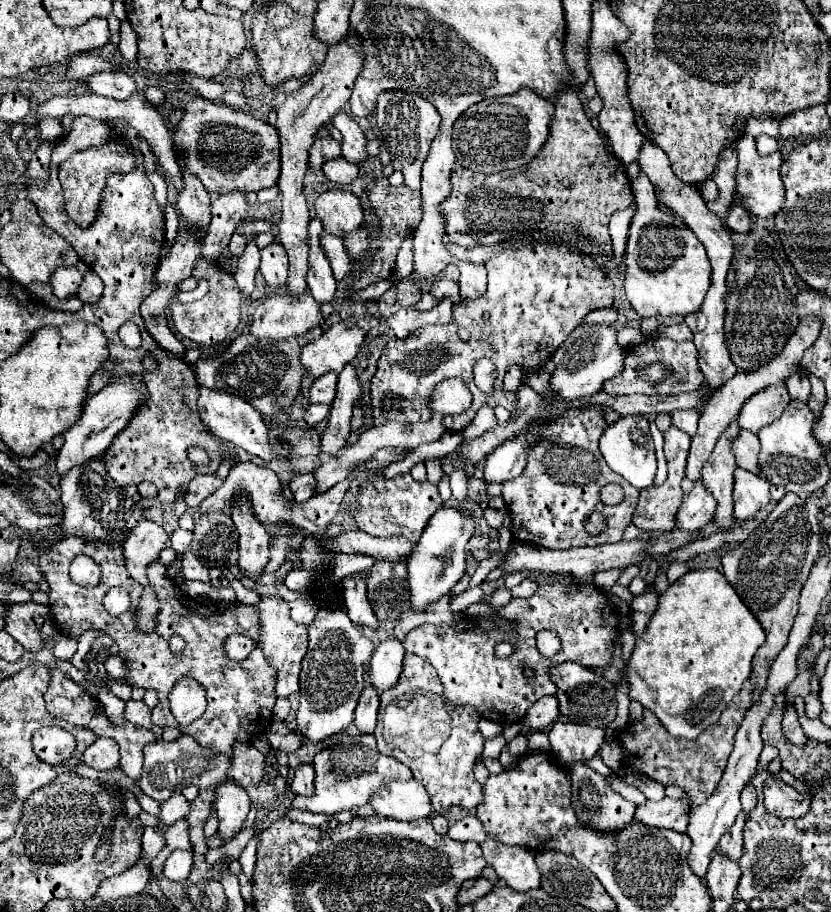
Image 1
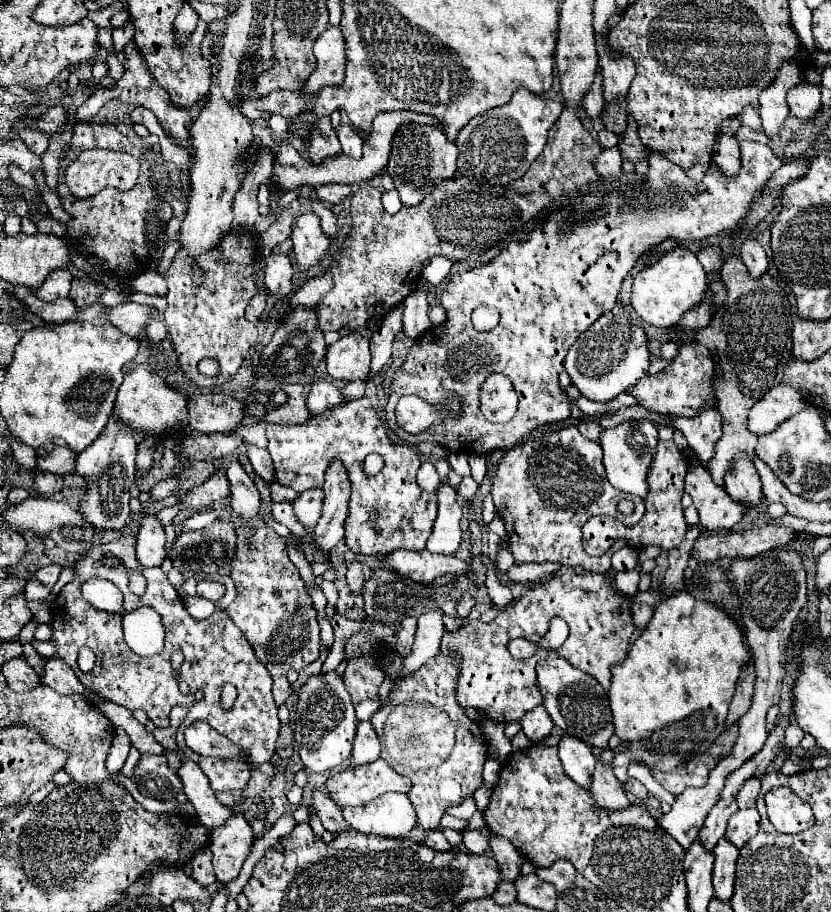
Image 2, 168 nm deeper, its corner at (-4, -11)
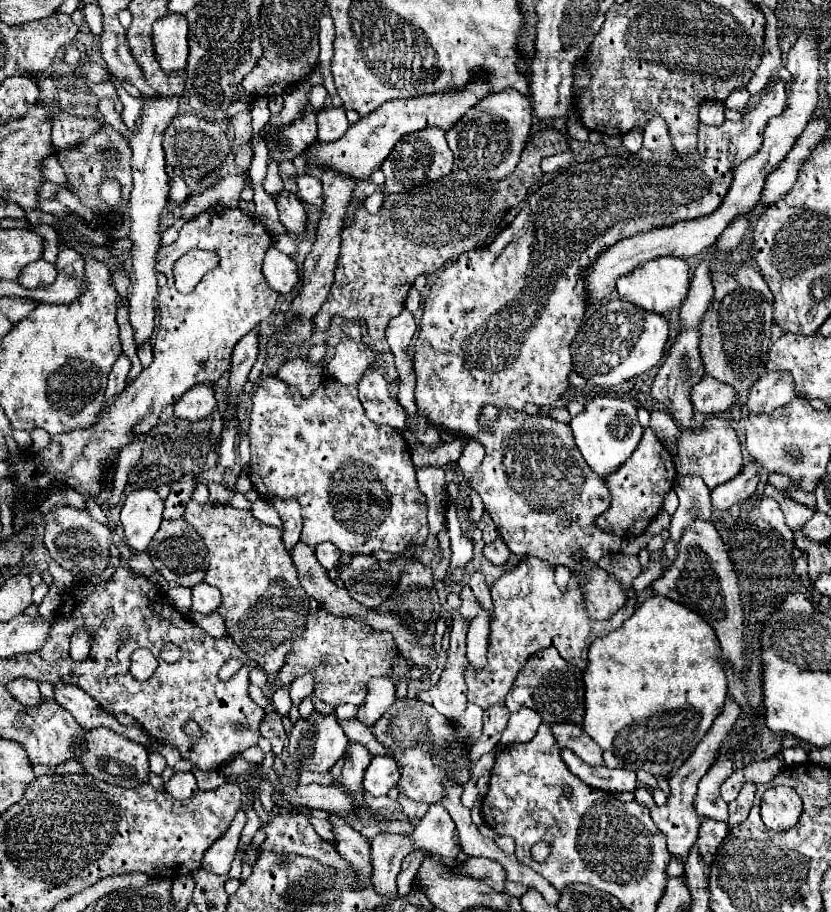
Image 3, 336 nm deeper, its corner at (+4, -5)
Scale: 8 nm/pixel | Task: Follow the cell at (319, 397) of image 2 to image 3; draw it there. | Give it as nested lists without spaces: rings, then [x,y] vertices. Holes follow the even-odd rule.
[[[296,356],[288,362],[284,362],[278,368],[276,376],[280,376],[280,380],[296,386],[300,390],[300,394],[304,398],[308,398],[320,386],[322,372],[324,372],[324,368],[320,364],[312,364],[312,362],[308,362],[308,358]]]

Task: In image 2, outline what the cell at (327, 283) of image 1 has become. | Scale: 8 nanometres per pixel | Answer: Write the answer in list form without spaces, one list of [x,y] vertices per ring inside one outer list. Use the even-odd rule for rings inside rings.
[[[306,212],[298,218],[290,238],[294,242],[292,252],[296,256],[300,278],[304,278],[318,262],[322,262],[330,248],[330,240],[320,232],[320,218],[314,212]]]

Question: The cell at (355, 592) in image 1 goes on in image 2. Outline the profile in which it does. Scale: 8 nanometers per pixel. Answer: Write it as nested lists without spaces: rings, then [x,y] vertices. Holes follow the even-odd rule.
[[[352,560],[348,564],[346,580],[348,580],[348,588],[354,596],[362,596],[362,590],[364,590],[364,584],[366,584],[368,576],[372,576],[372,570],[362,560]]]

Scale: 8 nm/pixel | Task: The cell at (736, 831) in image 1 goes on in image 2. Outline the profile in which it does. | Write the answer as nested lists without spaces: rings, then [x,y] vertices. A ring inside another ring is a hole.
[[[756,808],[739,809],[728,820],[726,840],[740,850],[752,836],[756,836],[758,824],[760,824],[760,814]]]

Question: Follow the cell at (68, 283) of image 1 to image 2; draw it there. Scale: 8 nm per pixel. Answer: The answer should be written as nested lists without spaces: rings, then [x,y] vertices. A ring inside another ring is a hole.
[[[60,270],[60,272],[52,272],[52,276],[48,276],[48,280],[44,280],[44,284],[36,290],[36,296],[44,302],[54,302],[58,298],[68,298],[70,296],[70,288],[72,288],[72,274],[70,270]]]

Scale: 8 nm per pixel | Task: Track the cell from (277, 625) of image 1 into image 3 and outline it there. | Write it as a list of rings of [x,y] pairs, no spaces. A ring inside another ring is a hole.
[[[190,500],[184,508],[184,520],[204,538],[208,548],[208,570],[204,582],[216,586],[222,592],[224,606],[220,606],[218,614],[226,622],[226,632],[238,644],[250,660],[254,660],[266,674],[276,674],[280,666],[284,666],[284,654],[288,654],[288,646],[292,646],[292,638],[304,632],[308,620],[308,596],[296,578],[296,568],[292,566],[290,552],[284,550],[280,542],[280,528],[268,526],[252,516],[250,510],[238,510],[228,504],[198,504]]]

